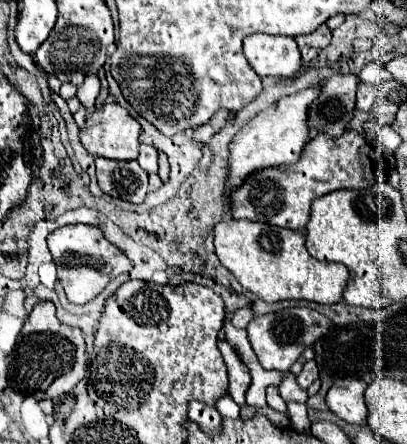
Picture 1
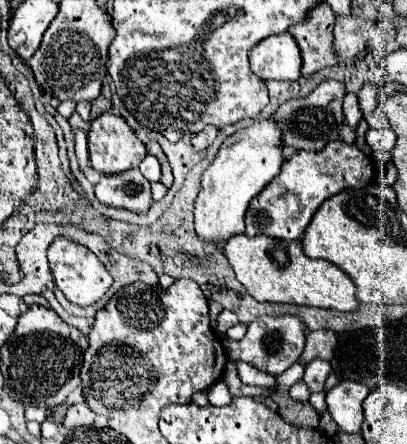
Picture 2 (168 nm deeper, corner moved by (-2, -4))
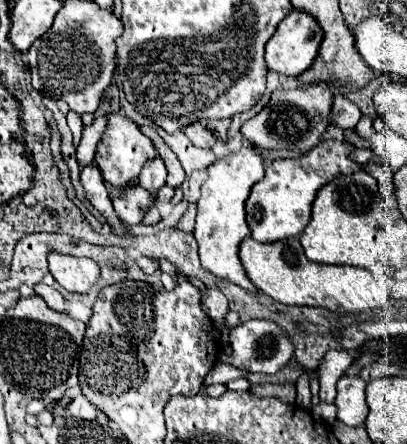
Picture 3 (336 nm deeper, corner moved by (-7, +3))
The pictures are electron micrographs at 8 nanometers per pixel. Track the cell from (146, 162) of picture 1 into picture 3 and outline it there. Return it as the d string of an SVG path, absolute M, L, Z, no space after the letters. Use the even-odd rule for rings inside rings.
M160 157L152 159L148 163L148 167L142 169L138 181L140 181L142 189L146 189L150 195L156 195L156 191L166 183L166 167L164 167L162 159Z

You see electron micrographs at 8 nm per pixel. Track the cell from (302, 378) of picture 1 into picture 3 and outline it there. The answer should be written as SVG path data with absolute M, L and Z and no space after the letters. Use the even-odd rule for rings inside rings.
M328 351L326 357L318 365L318 381L320 381L320 401L334 403L336 399L336 381L350 367L352 355L346 351Z

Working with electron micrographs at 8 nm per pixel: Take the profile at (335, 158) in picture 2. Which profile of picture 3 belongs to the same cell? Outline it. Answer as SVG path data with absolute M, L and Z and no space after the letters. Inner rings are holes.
M320 141L312 151L300 159L278 159L264 169L264 177L250 189L246 201L246 223L252 231L252 239L260 243L274 243L298 237L310 219L312 201L316 191L332 181L336 175L348 175L360 169L348 155L354 147L342 141Z

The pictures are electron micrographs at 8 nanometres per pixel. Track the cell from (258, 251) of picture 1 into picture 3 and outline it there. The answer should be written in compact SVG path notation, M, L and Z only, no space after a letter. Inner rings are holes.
M248 237L242 241L240 261L246 269L246 275L260 291L286 305L308 305L308 307L324 307L330 311L350 311L350 313L370 311L380 307L382 293L378 291L376 279L368 269L312 263L304 257L304 249L298 239L258 243Z

